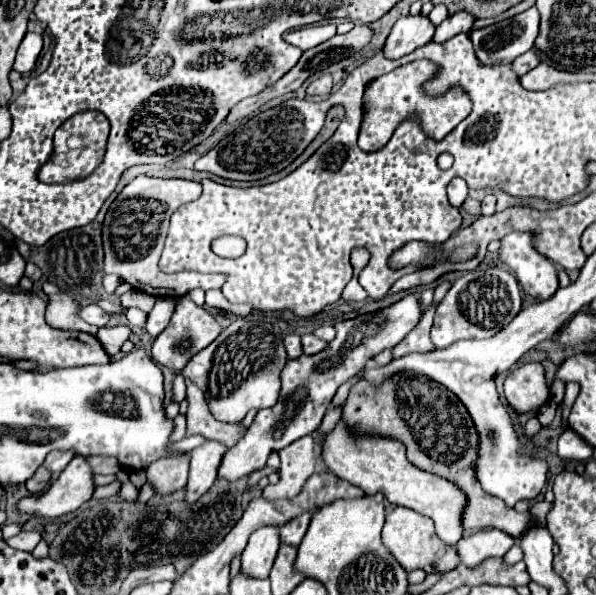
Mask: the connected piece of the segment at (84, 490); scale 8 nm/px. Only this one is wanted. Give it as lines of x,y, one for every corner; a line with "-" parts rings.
76,456
56,482
40,498
28,496
20,500
20,510
30,516
60,518
68,512
76,512
94,494
94,472
86,462
86,456

